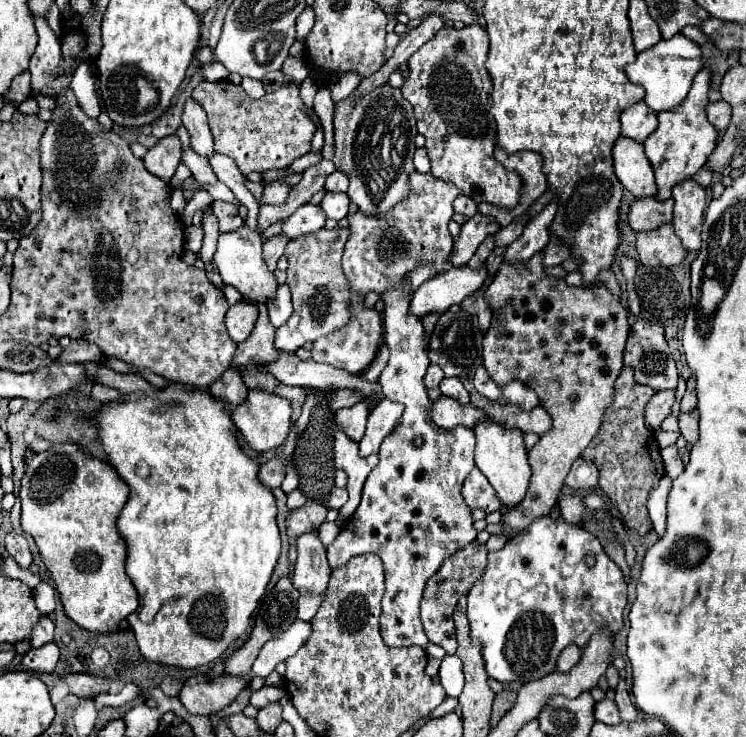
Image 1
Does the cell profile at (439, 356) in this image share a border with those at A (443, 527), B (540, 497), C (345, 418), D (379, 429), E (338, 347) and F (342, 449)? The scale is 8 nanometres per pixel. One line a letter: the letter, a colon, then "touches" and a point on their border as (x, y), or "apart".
A: touches (427, 352)
B: touches (482, 349)
C: apart
D: apart
E: apart
F: apart

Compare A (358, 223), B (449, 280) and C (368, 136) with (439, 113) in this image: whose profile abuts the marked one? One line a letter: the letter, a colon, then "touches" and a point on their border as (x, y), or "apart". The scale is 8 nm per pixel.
A: touches (447, 180)
B: apart
C: touches (412, 109)

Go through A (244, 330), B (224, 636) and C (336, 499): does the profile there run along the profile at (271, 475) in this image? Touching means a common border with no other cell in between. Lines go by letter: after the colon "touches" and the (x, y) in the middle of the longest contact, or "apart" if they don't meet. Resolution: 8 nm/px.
A: apart
B: touches (260, 481)
C: apart

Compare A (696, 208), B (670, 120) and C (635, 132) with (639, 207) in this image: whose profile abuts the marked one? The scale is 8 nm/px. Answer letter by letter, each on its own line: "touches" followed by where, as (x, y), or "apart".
A: touches (673, 209)
B: touches (662, 200)
C: apart

